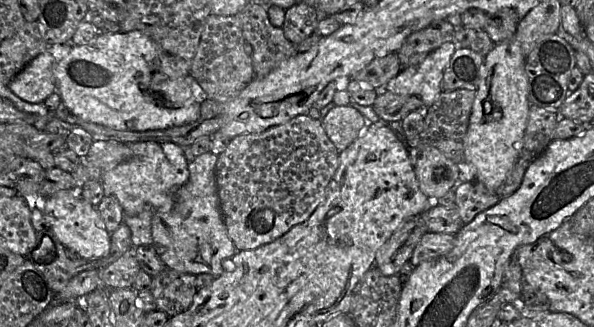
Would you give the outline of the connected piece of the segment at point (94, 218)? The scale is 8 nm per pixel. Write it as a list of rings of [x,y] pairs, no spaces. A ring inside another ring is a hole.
[[[81,189],[63,190],[44,200],[43,215],[50,230],[65,248],[74,250],[82,259],[105,257],[111,246],[111,233],[106,229],[96,207],[81,197]]]

